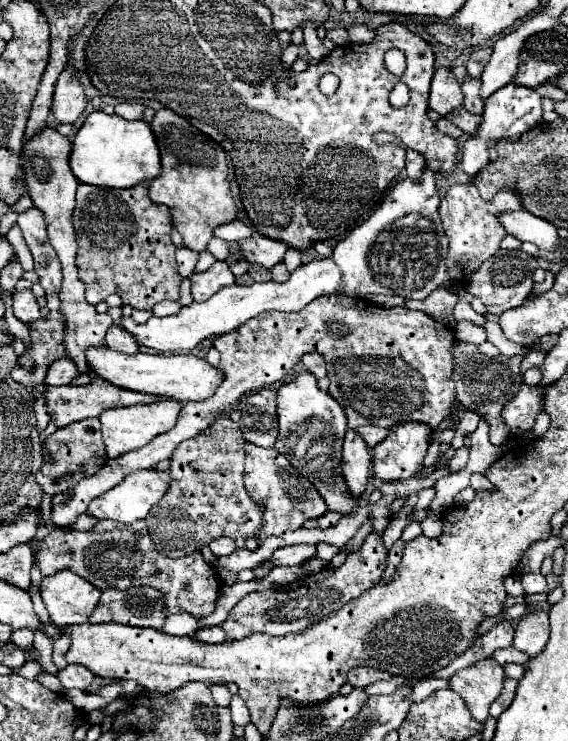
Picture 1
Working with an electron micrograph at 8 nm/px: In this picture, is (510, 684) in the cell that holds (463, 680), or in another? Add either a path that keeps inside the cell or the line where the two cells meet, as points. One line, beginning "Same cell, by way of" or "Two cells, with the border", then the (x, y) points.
Two cells, with the border (489, 716), (489, 710), (492, 706), (492, 703), (494, 703), (494, 701), (498, 698), (498, 695), (500, 695), (500, 693), (502, 692), (505, 677)

